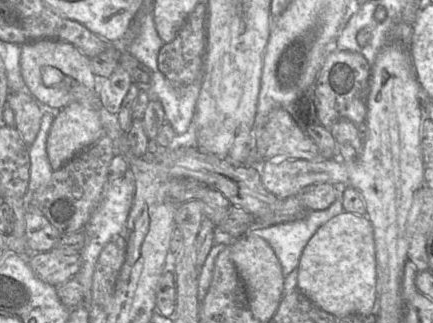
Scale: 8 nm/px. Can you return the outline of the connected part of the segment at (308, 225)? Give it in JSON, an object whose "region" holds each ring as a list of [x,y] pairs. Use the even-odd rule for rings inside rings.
{"region":[[[338,196],[326,209],[311,210],[298,220],[252,228],[249,233],[269,243],[281,264],[283,276],[286,276],[298,267],[303,249],[317,229],[342,211],[342,201]]]}

